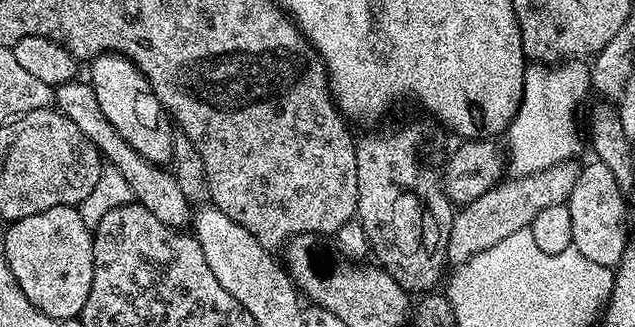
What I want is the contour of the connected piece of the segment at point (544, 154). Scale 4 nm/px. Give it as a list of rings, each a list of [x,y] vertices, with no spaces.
[[[570,59],[555,64],[533,62],[525,66],[524,76],[532,75],[532,133],[528,132],[528,115],[516,112],[506,132],[510,167],[516,175],[538,173],[555,163],[571,160],[580,147],[580,135],[576,132],[576,110],[580,102],[590,94],[592,79],[587,62]]]

